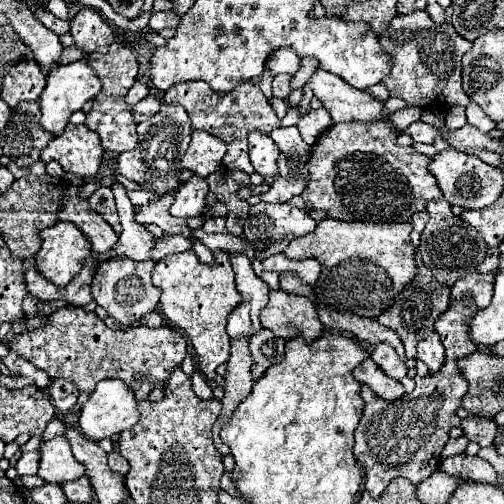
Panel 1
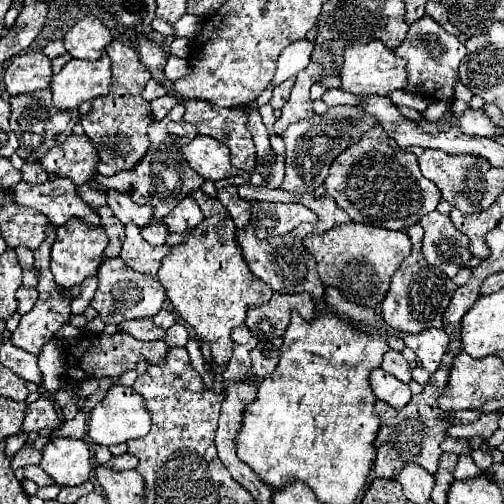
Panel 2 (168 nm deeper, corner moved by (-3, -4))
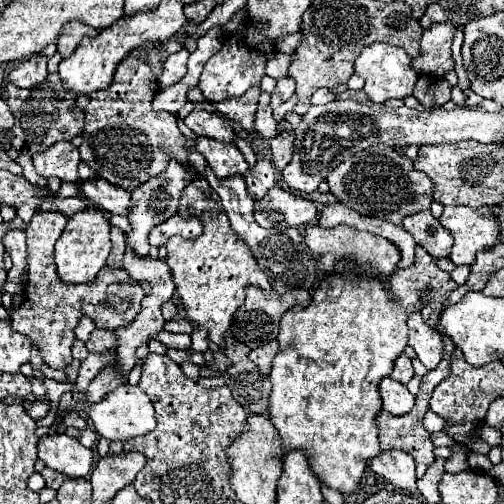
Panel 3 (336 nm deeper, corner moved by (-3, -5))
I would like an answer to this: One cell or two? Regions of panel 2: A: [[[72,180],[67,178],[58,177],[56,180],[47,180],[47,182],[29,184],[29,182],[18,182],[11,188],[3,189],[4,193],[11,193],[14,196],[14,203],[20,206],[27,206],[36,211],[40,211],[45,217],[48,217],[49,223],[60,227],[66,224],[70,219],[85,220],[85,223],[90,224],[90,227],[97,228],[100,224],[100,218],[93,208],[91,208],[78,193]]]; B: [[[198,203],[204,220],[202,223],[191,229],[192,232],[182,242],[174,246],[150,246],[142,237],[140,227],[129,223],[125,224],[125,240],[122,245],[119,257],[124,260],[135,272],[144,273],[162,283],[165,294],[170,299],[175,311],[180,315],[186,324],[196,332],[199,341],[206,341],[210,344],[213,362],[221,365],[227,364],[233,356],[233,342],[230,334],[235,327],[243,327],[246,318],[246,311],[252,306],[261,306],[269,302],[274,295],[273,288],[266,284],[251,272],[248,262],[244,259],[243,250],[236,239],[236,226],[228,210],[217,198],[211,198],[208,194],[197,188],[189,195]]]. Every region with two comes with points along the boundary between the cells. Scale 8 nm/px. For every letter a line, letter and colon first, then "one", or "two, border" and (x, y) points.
A: one
B: two, border (170, 248), (160, 262), (157, 269), (157, 278)

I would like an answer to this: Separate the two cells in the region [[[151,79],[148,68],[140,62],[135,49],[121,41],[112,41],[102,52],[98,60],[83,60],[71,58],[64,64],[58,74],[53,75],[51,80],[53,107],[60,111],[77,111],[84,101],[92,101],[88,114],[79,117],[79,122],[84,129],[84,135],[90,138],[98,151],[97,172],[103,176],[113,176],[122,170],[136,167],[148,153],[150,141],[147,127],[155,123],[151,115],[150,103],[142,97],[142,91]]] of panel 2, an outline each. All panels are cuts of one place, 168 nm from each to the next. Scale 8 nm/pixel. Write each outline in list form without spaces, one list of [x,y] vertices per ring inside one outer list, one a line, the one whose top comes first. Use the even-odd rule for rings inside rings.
[[[112,41],[105,48],[111,62],[111,85],[108,95],[92,101],[88,114],[79,117],[84,135],[90,138],[98,151],[97,172],[113,176],[122,170],[136,167],[148,153],[150,141],[147,127],[155,123],[150,103],[142,97],[142,91],[151,79],[148,68],[140,62],[135,49],[121,41]]]
[[[103,51],[98,60],[71,58],[51,80],[53,107],[77,111],[84,101],[108,95],[111,85],[111,62]]]

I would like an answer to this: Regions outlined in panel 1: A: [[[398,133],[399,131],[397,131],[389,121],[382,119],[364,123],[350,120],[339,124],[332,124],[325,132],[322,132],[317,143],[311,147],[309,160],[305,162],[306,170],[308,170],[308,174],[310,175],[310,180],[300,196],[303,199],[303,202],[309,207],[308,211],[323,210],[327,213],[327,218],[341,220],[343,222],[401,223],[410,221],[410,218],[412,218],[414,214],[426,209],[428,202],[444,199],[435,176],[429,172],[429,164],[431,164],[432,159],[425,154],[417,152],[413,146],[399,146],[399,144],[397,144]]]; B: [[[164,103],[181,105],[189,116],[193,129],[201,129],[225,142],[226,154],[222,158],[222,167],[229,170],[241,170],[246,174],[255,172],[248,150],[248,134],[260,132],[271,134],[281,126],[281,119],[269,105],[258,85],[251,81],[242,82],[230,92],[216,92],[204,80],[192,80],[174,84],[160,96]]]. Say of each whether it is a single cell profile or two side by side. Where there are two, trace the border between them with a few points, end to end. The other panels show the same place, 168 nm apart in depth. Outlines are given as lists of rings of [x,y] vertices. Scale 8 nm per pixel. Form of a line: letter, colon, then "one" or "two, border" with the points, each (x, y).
A: one
B: one

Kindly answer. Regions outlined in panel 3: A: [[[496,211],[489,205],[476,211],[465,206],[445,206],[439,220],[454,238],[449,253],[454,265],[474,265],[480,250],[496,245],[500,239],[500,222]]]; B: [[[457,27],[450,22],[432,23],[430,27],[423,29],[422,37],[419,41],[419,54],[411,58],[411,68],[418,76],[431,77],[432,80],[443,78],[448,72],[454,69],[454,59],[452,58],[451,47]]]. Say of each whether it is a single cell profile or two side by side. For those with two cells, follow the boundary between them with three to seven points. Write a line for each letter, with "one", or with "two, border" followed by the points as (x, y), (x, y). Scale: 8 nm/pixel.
A: one
B: one

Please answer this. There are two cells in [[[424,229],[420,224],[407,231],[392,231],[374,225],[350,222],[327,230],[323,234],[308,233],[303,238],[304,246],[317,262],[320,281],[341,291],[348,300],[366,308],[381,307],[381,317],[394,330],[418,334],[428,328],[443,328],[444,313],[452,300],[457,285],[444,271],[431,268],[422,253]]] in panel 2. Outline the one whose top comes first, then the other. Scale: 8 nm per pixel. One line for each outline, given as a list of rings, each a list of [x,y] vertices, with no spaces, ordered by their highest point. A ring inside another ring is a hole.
[[[353,221],[335,226],[323,234],[308,233],[303,243],[313,254],[320,281],[324,285],[336,288],[348,300],[370,309],[381,307],[393,274],[412,249],[410,237],[405,231],[392,231]]]
[[[420,224],[412,225],[406,231],[412,243],[411,253],[393,274],[390,289],[381,304],[381,317],[394,330],[418,334],[428,328],[443,328],[444,313],[452,300],[457,285],[444,271],[431,268],[422,253],[424,229]]]

